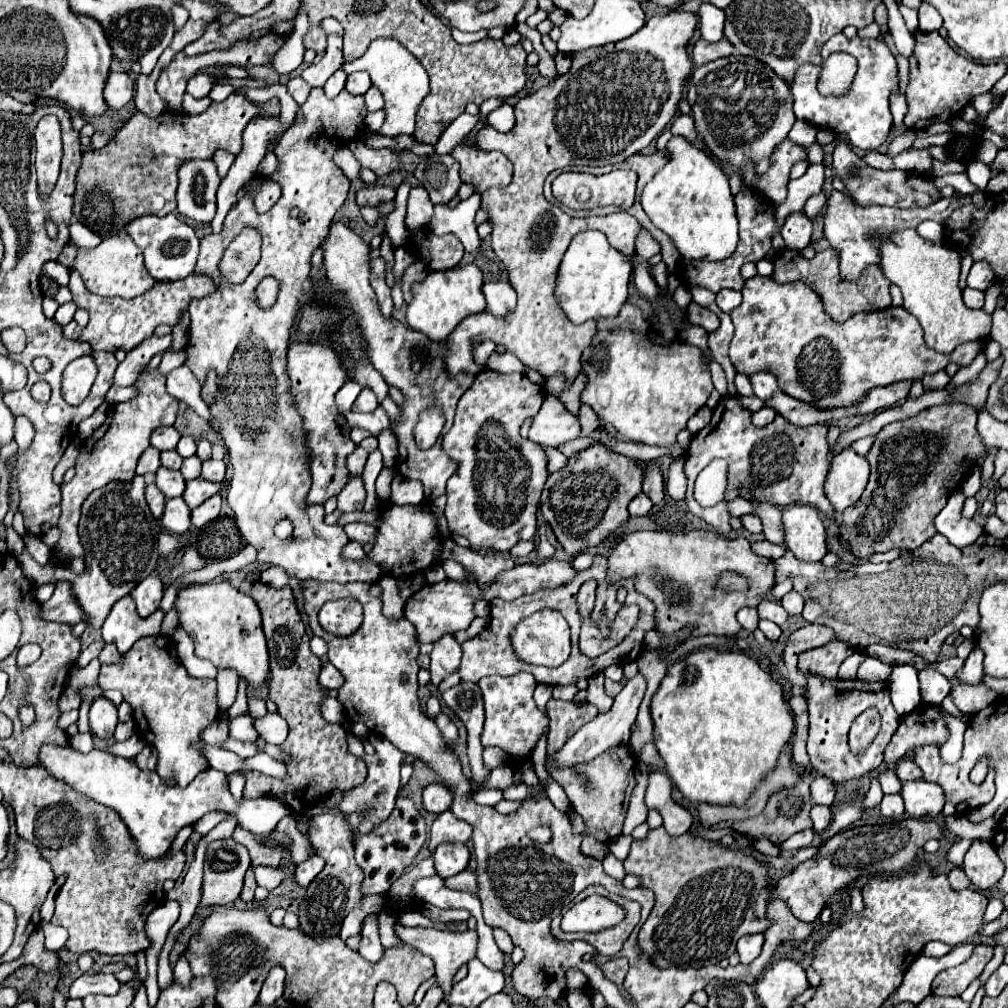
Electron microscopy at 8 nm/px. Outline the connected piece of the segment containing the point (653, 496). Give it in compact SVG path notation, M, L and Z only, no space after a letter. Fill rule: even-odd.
M637 461L643 469L645 469L645 473L647 473L647 477L645 477L645 485L643 485L643 493L657 505L657 503L661 503L663 501L663 495L665 495L665 483L663 483L663 475L661 475L661 471L657 469L657 467L647 467L647 463L645 461Z

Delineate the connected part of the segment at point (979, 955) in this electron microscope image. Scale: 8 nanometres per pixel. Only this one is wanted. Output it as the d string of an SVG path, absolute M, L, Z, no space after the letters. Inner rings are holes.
M977 945L971 959L967 959L965 963L961 963L959 967L953 967L953 969L947 969L947 971L941 971L935 981L933 981L933 993L937 995L949 995L949 997L955 997L955 995L961 995L967 985L983 973L985 965L991 961L993 957L993 947L991 945Z

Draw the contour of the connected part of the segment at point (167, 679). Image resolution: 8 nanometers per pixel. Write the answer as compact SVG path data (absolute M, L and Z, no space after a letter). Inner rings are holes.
M141 637L119 663L101 665L99 687L103 691L121 691L123 699L133 707L139 735L159 753L155 769L161 779L175 775L177 785L185 787L207 769L207 761L199 753L197 743L203 743L201 733L219 717L215 679L189 677L177 655L159 647L151 637Z

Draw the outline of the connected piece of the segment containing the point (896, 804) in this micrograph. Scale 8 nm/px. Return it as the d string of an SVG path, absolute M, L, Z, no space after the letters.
M885 795L883 801L881 801L881 805L879 805L879 809L889 819L897 819L897 817L905 815L905 807L903 807L901 795Z

